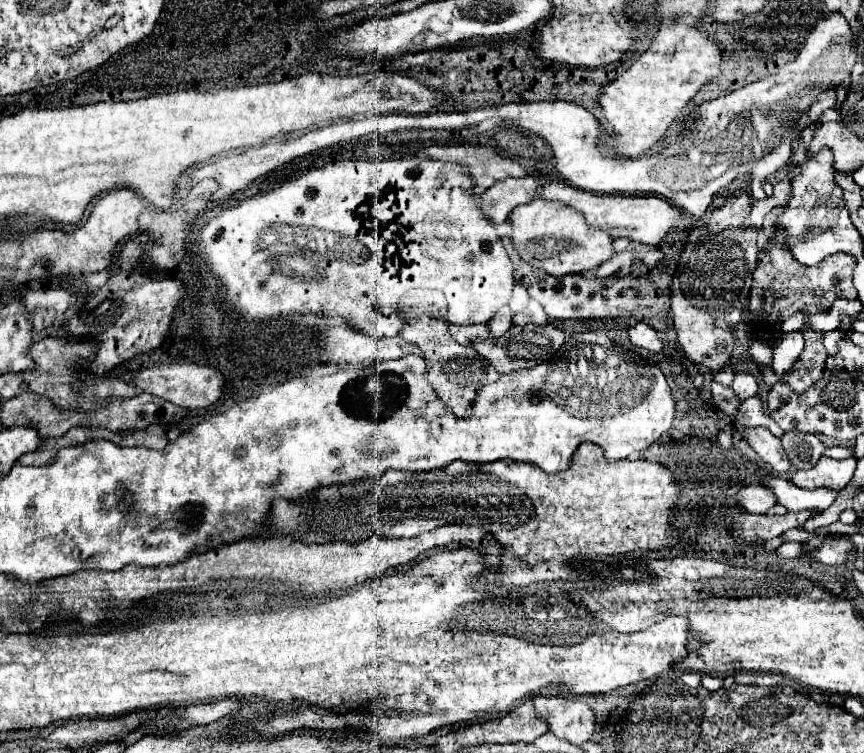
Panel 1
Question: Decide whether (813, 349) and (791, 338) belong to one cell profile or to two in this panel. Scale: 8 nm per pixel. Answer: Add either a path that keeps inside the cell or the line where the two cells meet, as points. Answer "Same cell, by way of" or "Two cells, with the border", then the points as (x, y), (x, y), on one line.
Two cells, with the border (771, 366), (778, 375), (783, 375), (789, 371), (789, 368), (792, 368), (792, 365), (794, 365), (804, 348), (804, 336), (800, 333), (800, 330)

